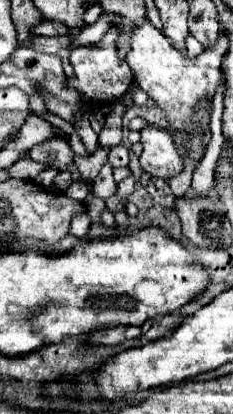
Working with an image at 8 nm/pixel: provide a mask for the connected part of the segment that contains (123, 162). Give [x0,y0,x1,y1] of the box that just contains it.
[109,145,129,169]

